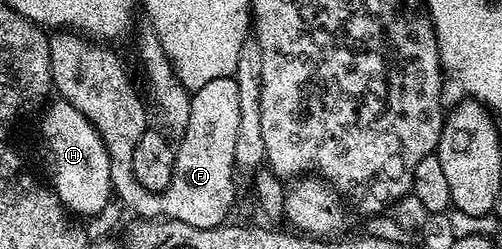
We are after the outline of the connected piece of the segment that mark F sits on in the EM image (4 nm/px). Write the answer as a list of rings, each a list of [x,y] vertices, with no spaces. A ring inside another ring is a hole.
[[[56,32],[48,39],[50,44],[50,68],[52,69],[52,84],[55,93],[63,101],[74,104],[90,124],[102,136],[110,156],[110,180],[115,201],[119,202],[125,211],[137,219],[169,218],[192,224],[196,228],[210,229],[221,226],[229,221],[228,213],[232,210],[232,201],[236,198],[236,153],[234,152],[234,136],[238,136],[238,84],[235,77],[210,80],[210,84],[193,91],[190,97],[190,114],[187,126],[182,131],[181,142],[177,143],[174,175],[164,190],[158,193],[150,192],[150,188],[142,188],[138,184],[138,176],[134,176],[134,144],[138,144],[142,133],[140,117],[144,114],[144,106],[132,86],[124,86],[128,82],[128,74],[115,54],[115,49],[84,37],[79,32]]]

